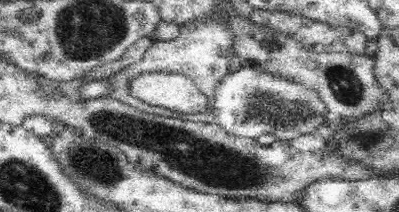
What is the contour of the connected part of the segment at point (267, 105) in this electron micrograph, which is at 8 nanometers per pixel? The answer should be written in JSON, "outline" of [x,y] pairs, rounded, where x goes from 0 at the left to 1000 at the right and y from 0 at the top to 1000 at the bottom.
{"outline":[[[622,283],[607,288],[607,321],[594,340],[559,358],[539,425],[541,585],[594,646],[644,656],[672,627],[689,632],[697,670],[724,675],[742,642],[810,613],[815,542],[817,505],[787,420],[652,335]]]}

